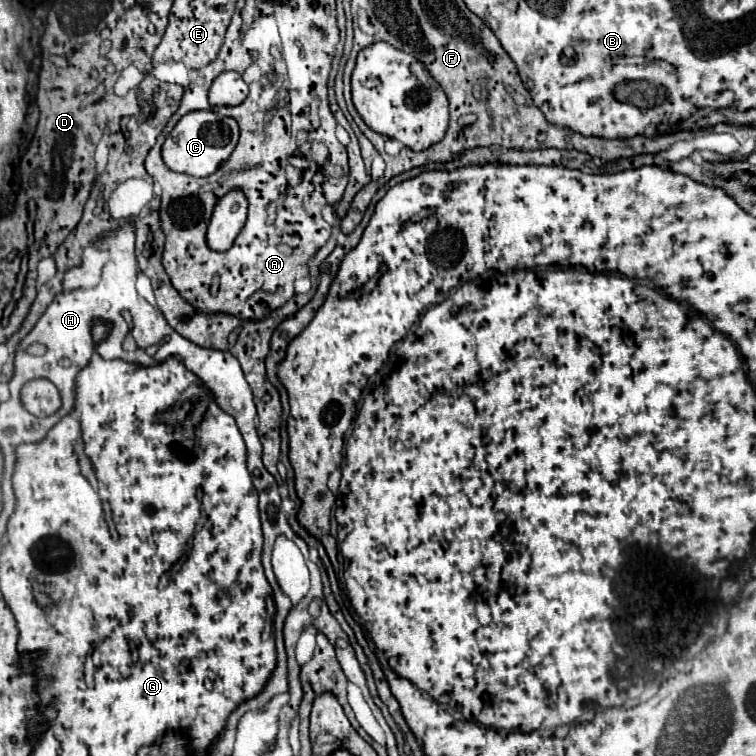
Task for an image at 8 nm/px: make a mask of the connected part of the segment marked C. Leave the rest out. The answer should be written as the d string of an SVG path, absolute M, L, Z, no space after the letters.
M190 111L170 131L162 145L162 159L168 169L188 173L192 177L212 175L234 151L238 143L238 125L234 119L220 119L214 111Z

